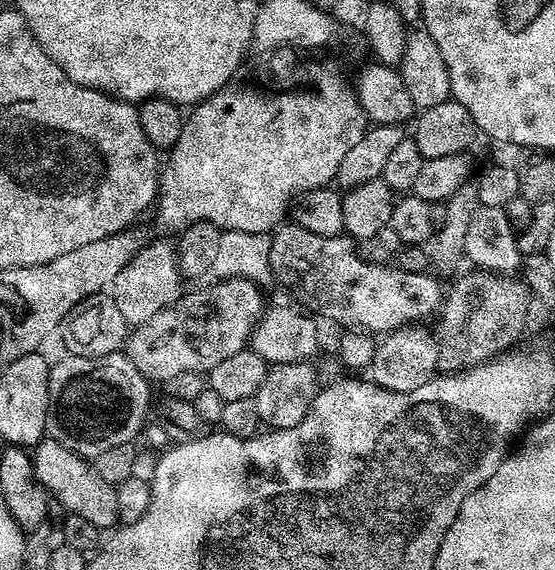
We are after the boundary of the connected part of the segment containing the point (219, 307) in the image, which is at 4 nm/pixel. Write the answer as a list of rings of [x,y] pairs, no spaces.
[[[245,278],[216,280],[209,290],[185,293],[174,308],[163,310],[130,334],[130,357],[149,383],[171,383],[182,372],[207,372],[249,345],[252,331],[261,322],[266,301],[261,287]]]

